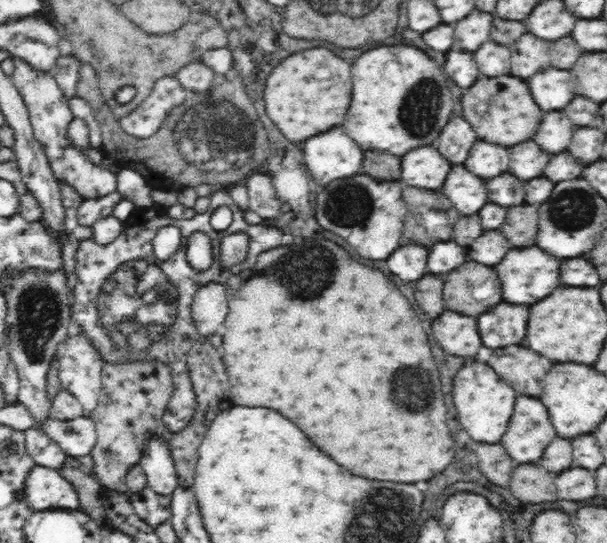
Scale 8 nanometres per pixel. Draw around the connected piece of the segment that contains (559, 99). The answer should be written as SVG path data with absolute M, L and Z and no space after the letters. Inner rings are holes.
M548 68L534 74L528 84L536 104L546 112L564 108L576 96L576 82L568 70Z

